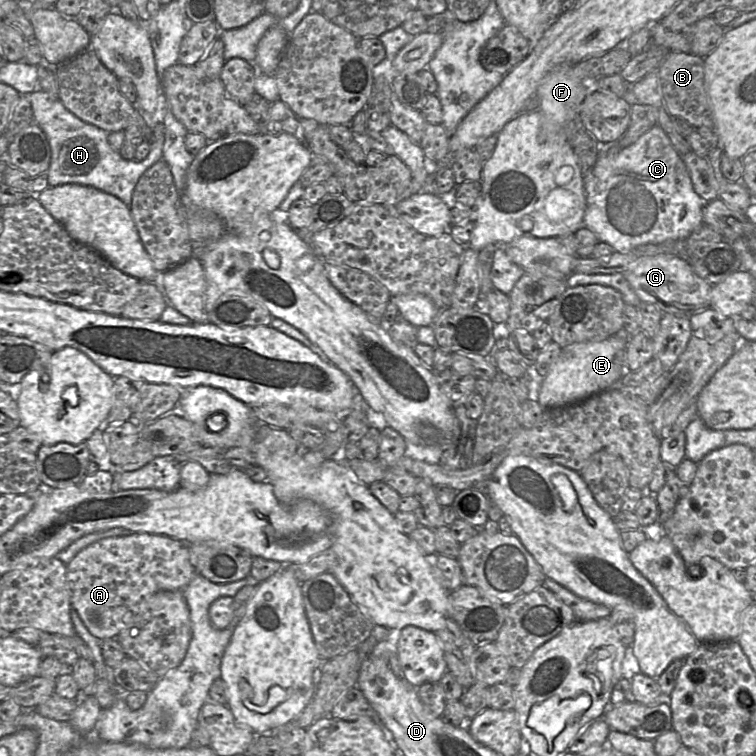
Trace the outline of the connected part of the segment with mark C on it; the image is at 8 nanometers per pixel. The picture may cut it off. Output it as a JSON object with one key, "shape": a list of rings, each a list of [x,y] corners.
{"shape":[[[659,125],[616,154],[600,152],[593,168],[583,175],[583,184],[586,196],[583,225],[616,252],[629,253],[641,245],[685,239],[703,224],[702,209],[706,202],[694,191],[686,165]]]}

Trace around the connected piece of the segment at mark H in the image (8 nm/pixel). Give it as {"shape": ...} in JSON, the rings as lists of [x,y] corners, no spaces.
{"shape":[[[160,82],[160,94],[159,94],[158,99],[157,99],[156,113],[155,114],[148,114],[146,112],[140,111],[141,116],[146,121],[147,125],[152,129],[150,152],[149,152],[148,156],[142,161],[135,161],[135,160],[128,161],[128,160],[123,159],[121,157],[121,155],[119,154],[119,152],[114,150],[111,147],[111,145],[109,144],[108,132],[106,132],[106,131],[104,131],[104,130],[102,130],[102,129],[100,129],[100,128],[98,128],[92,124],[89,124],[89,123],[86,123],[86,122],[80,120],[74,114],[72,114],[69,110],[67,110],[59,99],[55,100],[55,99],[50,98],[50,96],[46,92],[44,92],[42,90],[35,90],[34,92],[32,92],[28,95],[28,100],[30,101],[31,108],[33,111],[34,123],[36,123],[42,129],[42,131],[45,133],[47,140],[49,142],[49,145],[51,147],[50,165],[49,165],[48,171],[46,173],[47,178],[48,178],[48,185],[50,187],[55,187],[55,186],[59,186],[59,185],[63,185],[63,184],[80,184],[83,186],[93,187],[93,188],[98,189],[102,192],[105,192],[107,194],[110,194],[110,195],[117,197],[119,200],[121,200],[125,205],[127,205],[129,207],[131,204],[131,199],[132,199],[134,188],[135,188],[138,180],[142,176],[142,174],[144,174],[144,172],[147,169],[149,169],[152,165],[157,163],[163,157],[163,145],[164,145],[164,141],[165,141],[165,128],[164,128],[163,120],[164,120],[164,116],[167,112],[167,109],[169,109],[169,106],[168,106],[168,101],[166,99],[166,96],[163,92],[163,89],[161,88],[161,82]]]}

